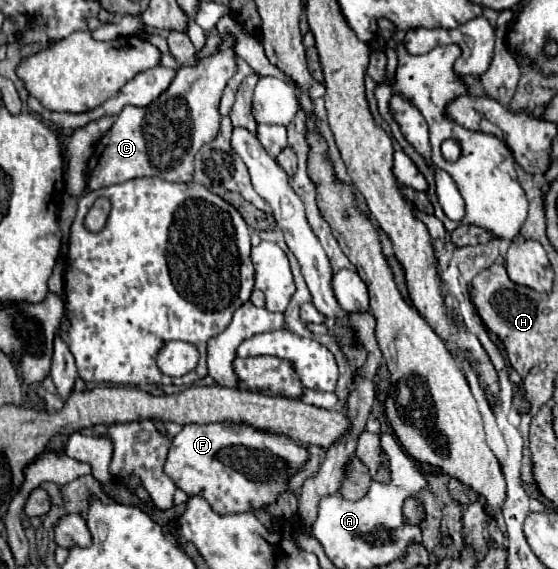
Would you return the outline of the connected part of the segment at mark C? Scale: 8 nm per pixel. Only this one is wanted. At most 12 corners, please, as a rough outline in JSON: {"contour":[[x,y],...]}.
{"contour":[[236,39],[126,105],[88,161],[88,189],[190,181],[220,129]]}

